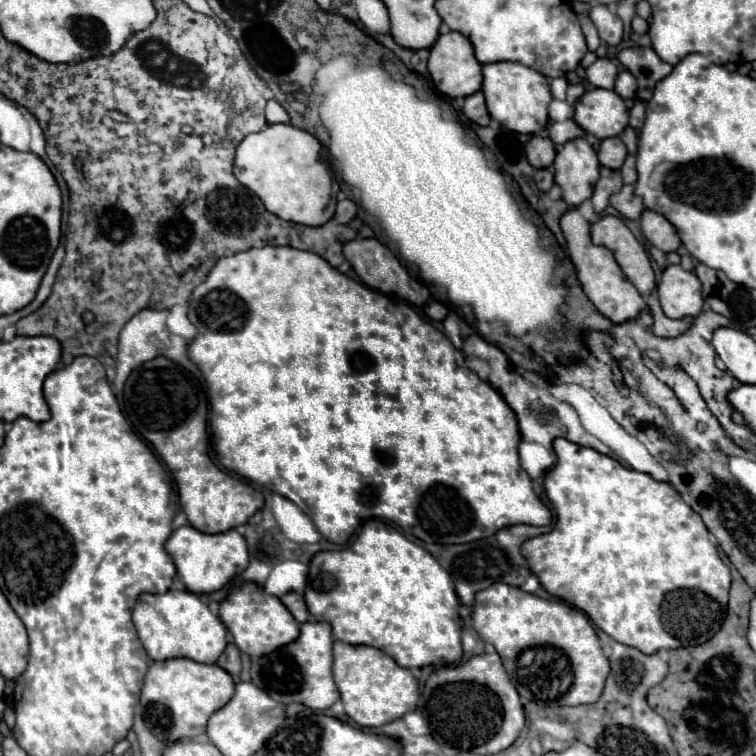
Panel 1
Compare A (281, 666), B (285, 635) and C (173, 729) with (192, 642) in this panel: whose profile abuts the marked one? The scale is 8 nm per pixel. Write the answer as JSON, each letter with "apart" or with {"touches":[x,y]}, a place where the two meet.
{"A":"apart","B":{"touches":[223,624]},"C":{"touches":[185,658]}}

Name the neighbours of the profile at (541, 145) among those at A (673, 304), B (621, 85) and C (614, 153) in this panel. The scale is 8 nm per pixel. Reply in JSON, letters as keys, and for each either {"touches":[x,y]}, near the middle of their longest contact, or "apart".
{"A":"apart","B":"apart","C":"apart"}

